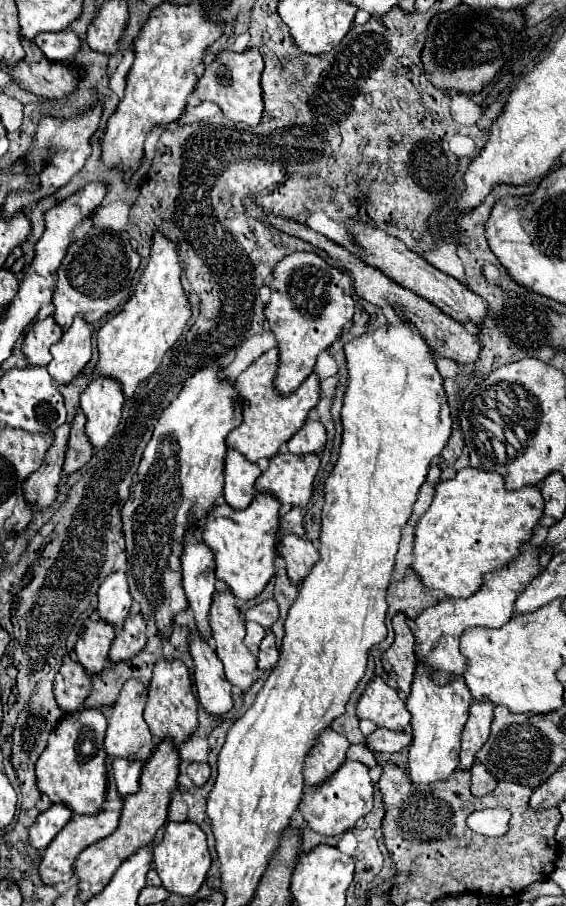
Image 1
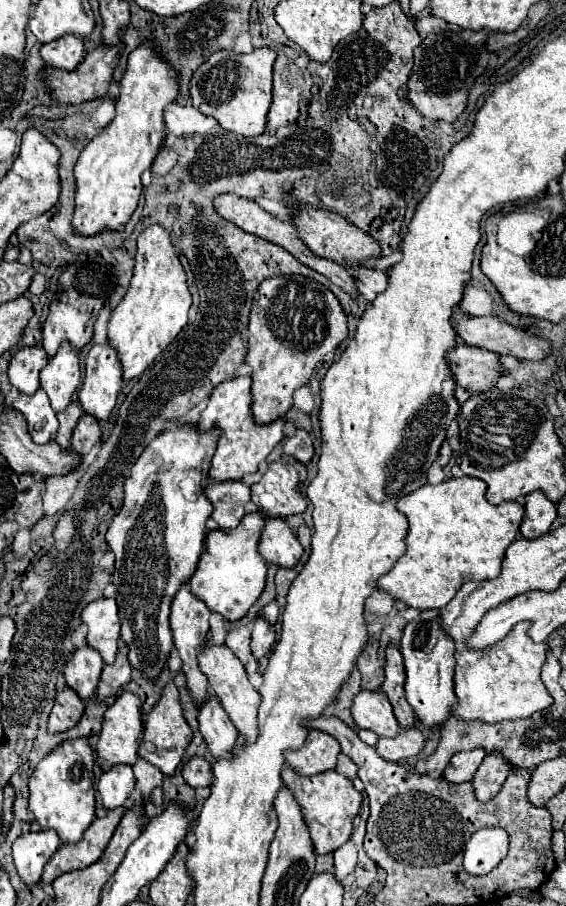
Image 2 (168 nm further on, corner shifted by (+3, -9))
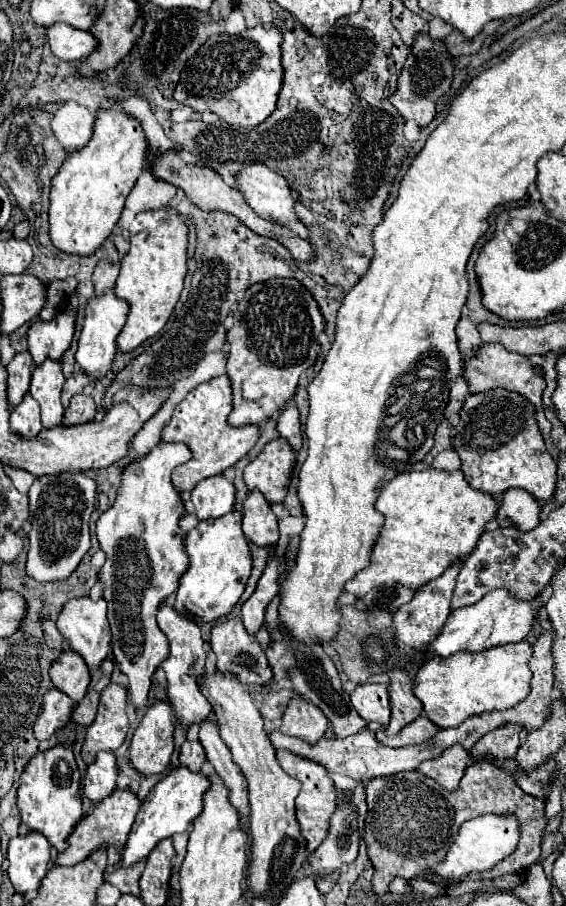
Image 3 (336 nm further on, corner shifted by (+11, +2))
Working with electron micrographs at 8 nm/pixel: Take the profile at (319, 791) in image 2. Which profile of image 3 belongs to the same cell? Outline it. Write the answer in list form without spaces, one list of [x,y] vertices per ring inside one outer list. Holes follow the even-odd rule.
[[[277,749],[277,761],[279,761],[279,765],[281,765],[281,769],[285,773],[289,773],[297,781],[301,781],[301,791],[297,795],[297,821],[299,821],[303,837],[307,839],[307,851],[313,853],[317,849],[317,845],[321,845],[321,841],[327,837],[329,817],[335,811],[335,799],[337,799],[335,785],[327,777],[325,767],[321,767],[319,763],[313,763],[313,761],[309,761],[305,757],[293,755],[287,749]]]

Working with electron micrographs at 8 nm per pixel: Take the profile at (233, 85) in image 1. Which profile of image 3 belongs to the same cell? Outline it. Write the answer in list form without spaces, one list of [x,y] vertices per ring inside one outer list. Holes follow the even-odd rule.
[[[259,23],[239,35],[211,35],[185,63],[175,87],[175,101],[201,113],[217,113],[229,125],[257,127],[275,111],[281,79],[281,31],[275,25]]]

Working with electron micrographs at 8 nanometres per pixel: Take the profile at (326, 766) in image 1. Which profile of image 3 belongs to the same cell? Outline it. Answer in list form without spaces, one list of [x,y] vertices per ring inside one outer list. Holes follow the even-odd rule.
[[[301,695],[293,697],[285,709],[285,715],[281,717],[281,733],[301,737],[307,743],[317,743],[325,729],[329,727],[329,721],[325,719],[323,711],[315,705],[311,705]]]

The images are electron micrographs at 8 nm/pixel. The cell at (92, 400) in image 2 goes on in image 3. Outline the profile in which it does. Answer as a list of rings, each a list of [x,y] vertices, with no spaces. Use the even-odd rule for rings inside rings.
[[[107,289],[103,295],[99,297],[91,297],[85,305],[85,321],[81,327],[81,335],[79,335],[79,349],[75,353],[75,359],[79,363],[79,367],[91,375],[93,379],[101,379],[107,369],[113,363],[115,351],[117,351],[117,335],[121,331],[121,327],[125,325],[129,313],[129,303],[125,303],[125,299],[117,299],[113,289]]]

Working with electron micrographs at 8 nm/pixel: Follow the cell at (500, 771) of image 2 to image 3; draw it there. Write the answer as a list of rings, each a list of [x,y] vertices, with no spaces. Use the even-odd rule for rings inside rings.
[[[507,723],[505,727],[497,727],[495,731],[485,733],[483,739],[473,745],[471,757],[473,759],[485,757],[485,755],[491,755],[495,759],[515,757],[521,745],[519,735],[521,735],[521,727],[517,727],[517,723]]]

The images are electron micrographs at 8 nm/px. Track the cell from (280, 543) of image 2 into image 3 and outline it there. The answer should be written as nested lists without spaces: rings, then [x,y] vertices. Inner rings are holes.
[[[249,491],[243,505],[245,505],[245,509],[243,509],[245,537],[259,547],[275,545],[279,539],[277,517],[271,511],[271,505],[261,495],[261,491]]]

